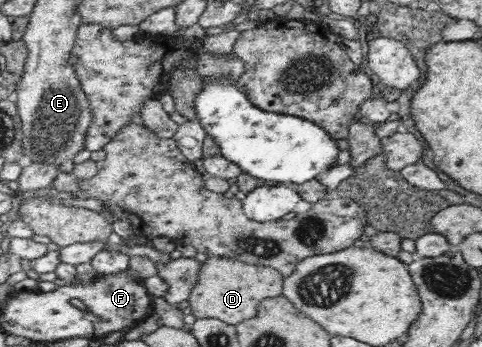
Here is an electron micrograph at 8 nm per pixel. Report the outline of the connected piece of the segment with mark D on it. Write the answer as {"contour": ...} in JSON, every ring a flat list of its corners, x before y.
{"contour":[[208,257,201,264,198,274,198,281,190,290,187,300,196,319,217,318,226,324,237,325,256,316,260,300,282,294,282,276,274,268,248,264,234,258]]}

